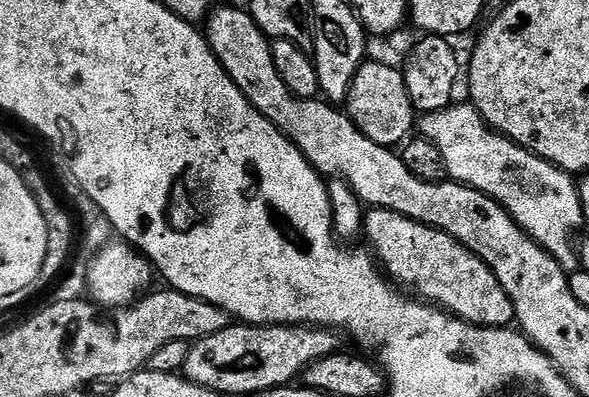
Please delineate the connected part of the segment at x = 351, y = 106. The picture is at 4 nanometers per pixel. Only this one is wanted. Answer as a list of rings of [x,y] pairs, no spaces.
[[[378,59],[365,60],[357,70],[348,91],[346,112],[358,127],[358,131],[362,131],[366,139],[379,145],[399,146],[409,140],[408,132],[414,129],[414,110],[410,95],[406,91],[403,72],[397,68],[383,66]]]

